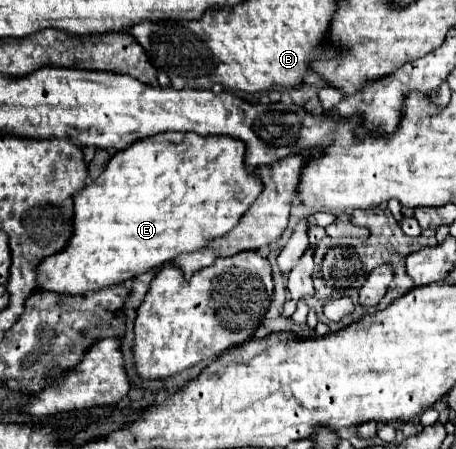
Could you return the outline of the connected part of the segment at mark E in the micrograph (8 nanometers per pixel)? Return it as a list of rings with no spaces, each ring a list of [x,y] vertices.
[[[163,132],[143,138],[115,152],[101,176],[75,196],[75,236],[71,236],[67,250],[39,264],[37,288],[83,294],[157,270],[179,254],[201,250],[209,240],[227,234],[261,194],[261,188],[261,176],[245,166],[245,144],[237,138],[199,136],[193,132]]]

